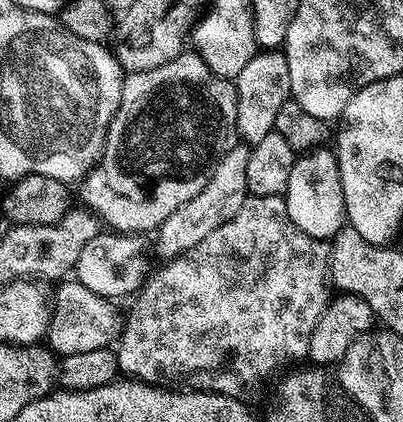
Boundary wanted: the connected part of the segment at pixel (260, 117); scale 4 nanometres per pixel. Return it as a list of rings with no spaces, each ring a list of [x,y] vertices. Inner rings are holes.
[[[259,50],[255,57],[245,65],[245,70],[233,80],[233,124],[239,127],[239,132],[248,145],[261,142],[265,134],[275,130],[277,110],[291,100],[289,86],[289,62],[286,51]]]

